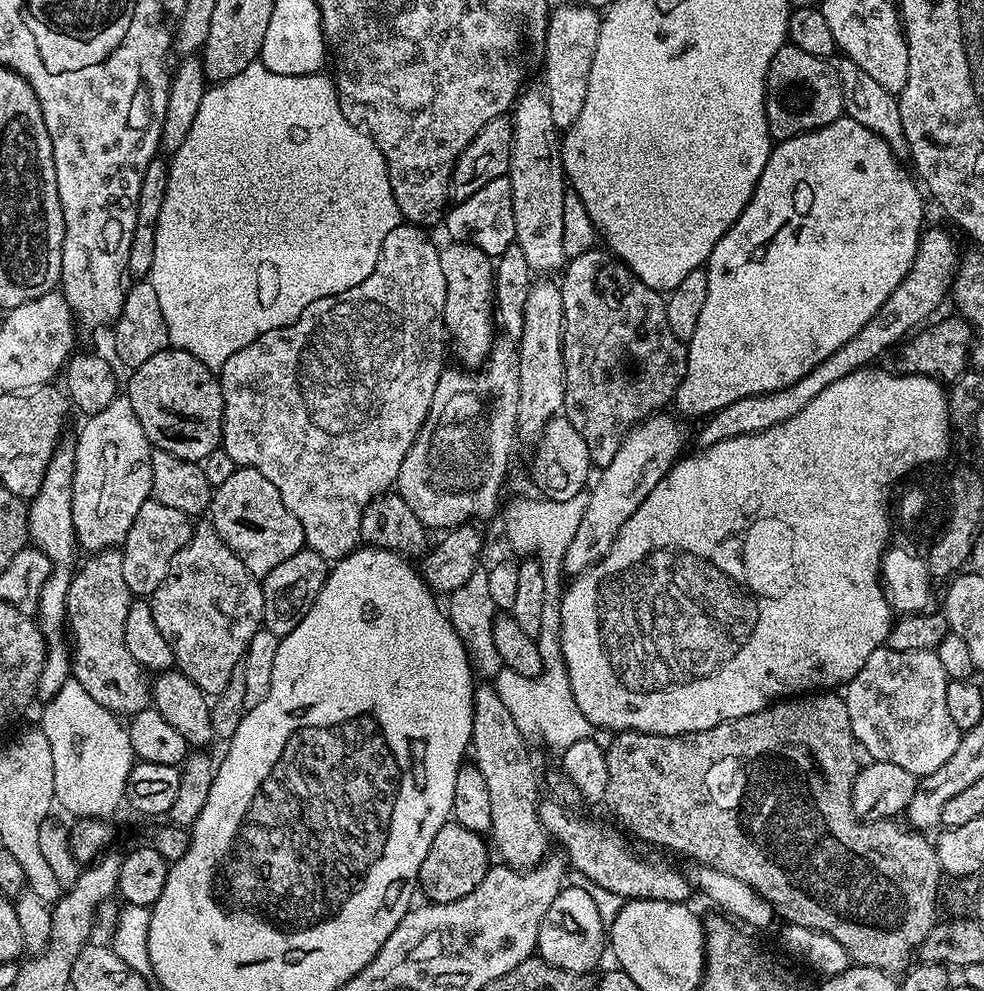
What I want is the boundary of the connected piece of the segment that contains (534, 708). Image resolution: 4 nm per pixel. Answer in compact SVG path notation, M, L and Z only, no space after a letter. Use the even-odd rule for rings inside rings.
M544 588L544 605L539 615L540 628L536 641L542 657L543 670L537 677L526 677L517 671L503 667L492 679L492 685L498 698L510 711L510 716L518 730L526 738L540 736L541 740L552 750L563 752L575 742L591 739L596 732L594 724L578 709L570 690L569 672L561 652L561 598L552 600L552 608L548 608L548 589Z

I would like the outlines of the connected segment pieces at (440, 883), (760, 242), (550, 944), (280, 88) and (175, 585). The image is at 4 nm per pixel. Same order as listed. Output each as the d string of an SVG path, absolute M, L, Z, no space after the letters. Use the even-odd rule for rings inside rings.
M455 822L444 824L442 830L434 834L434 842L430 842L426 858L422 858L419 891L425 892L428 895L425 897L434 904L454 902L470 894L470 890L474 890L474 886L478 886L478 882L482 882L482 878L488 873L488 848L490 852L489 841L481 833Z
M845 114L840 119L830 122L813 132L804 132L789 140L781 140L773 147L770 158L762 170L762 178L754 186L754 194L742 210L742 214L730 226L726 234L714 246L710 254L706 271L706 303L702 305L702 314L698 317L698 326L694 330L692 339L687 341L688 369L680 383L680 389L674 397L674 408L677 413L685 412L686 415L707 418L713 412L730 406L730 402L738 402L738 398L750 398L754 394L766 394L774 390L782 390L782 386L790 386L790 382L798 382L802 374L806 374L818 362L830 358L838 346L850 342L874 314L894 294L898 282L906 278L910 266L916 257L916 247L920 241L920 233L925 227L924 200L917 181L911 175L900 169L897 153L878 134L866 130L858 121Z
M561 887L558 898L550 902L550 910L546 910L546 918L542 918L542 926L538 930L536 952L539 959L555 968L588 974L599 962L603 948L605 951L606 923L599 917L598 907L587 887Z
M255 62L234 77L213 83L204 93L202 106L198 106L198 115L194 117L194 126L190 126L190 134L186 134L186 142L182 142L177 152L171 153L166 199L162 201L162 214L158 214L154 238L154 262L150 279L158 294L158 302L162 305L162 318L166 318L171 347L194 354L194 358L198 358L198 362L207 368L220 369L226 358L230 358L230 354L238 354L242 346L250 346L250 342L270 330L290 326L300 317L302 310L310 306L310 302L336 296L339 292L350 290L350 286L358 286L358 282L366 282L378 262L386 234L390 234L390 230L394 230L401 220L386 162L378 146L365 132L346 122L335 83L329 77L327 80L324 74L274 74L265 64Z
M211 522L197 523L193 527L190 542L186 542L186 546L182 546L182 550L178 550L178 554L174 554L174 558L170 558L170 570L166 574L166 578L162 578L158 590L152 593L150 603L154 610L154 622L158 622L158 630L162 630L162 638L166 638L166 642L170 642L175 667L187 674L190 682L194 682L194 686L201 688L205 696L209 698L219 696L222 690L226 690L226 686L230 682L230 674L234 674L234 666L242 663L244 652L250 646L250 638L254 638L254 634L258 634L258 630L264 623L264 590L261 581L252 576L250 570L246 570L242 558L238 558L238 554L234 554L234 550L230 550L230 546L226 546L226 542L222 542L218 530Z

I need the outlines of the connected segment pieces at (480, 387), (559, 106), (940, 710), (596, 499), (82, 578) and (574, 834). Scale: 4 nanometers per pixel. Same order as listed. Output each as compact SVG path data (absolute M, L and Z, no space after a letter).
M500 338L492 345L492 352L479 370L461 370L445 367L440 376L438 390L434 390L434 402L426 414L426 422L406 458L402 470L398 470L394 488L418 514L425 528L449 530L468 521L483 521L496 508L500 500L500 487L508 472L508 455L512 443L517 443L516 419L518 418L519 354L517 345L507 338Z
M582 2L564 4L561 8L553 7L548 17L548 30L544 33L544 84L550 102L550 118L554 118L557 129L567 130L582 114L582 105L586 102L586 90L590 78L590 66L594 62L594 50L598 46L598 34L602 16L595 8L588 8Z
M887 646L876 648L874 654L866 658L866 666L862 666L854 679L848 681L843 693L844 705L850 714L850 726L857 745L865 748L872 760L894 762L894 766L910 770L910 774L917 778L934 774L934 770L948 762L954 750L958 750L962 735L960 728L954 726L946 706L948 682L946 670L942 670L942 662L938 662L938 654L934 650L903 652Z
M661 410L636 424L624 436L622 445L618 448L618 453L614 454L610 465L601 469L600 478L596 484L594 482L591 485L592 490L590 488L587 493L587 506L582 514L581 525L578 526L573 541L567 546L562 566L565 575L580 575L609 552L622 525L629 520L646 495L654 490L654 486L685 451L684 428L675 420L675 415L672 417L668 414L667 411Z
M119 547L107 548L91 553L87 559L85 564L83 561L75 569L68 591L66 628L70 633L72 676L106 710L116 713L121 718L131 718L149 707L150 682L144 678L145 673L130 654L130 650L126 650L126 610L132 605L134 597L122 574L122 551Z
M545 799L540 806L540 820L549 837L561 844L567 863L585 876L585 881L613 891L628 900L661 900L671 904L685 903L694 889L688 884L679 867L659 864L656 860L643 860L612 828L596 820L583 820L567 812L563 803Z

